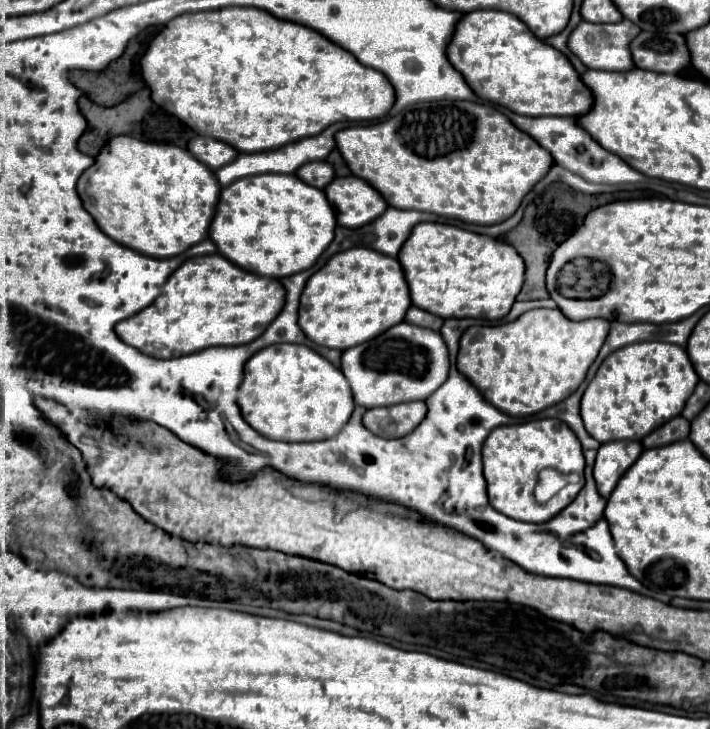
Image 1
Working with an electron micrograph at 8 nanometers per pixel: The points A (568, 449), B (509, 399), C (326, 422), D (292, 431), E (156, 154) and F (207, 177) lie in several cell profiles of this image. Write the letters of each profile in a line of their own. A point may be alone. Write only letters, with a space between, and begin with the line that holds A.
A
B
C D
E F

